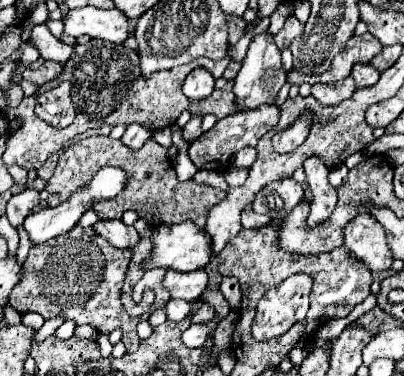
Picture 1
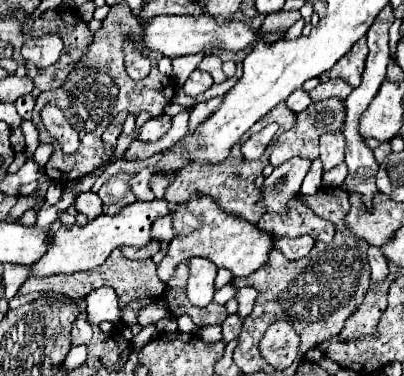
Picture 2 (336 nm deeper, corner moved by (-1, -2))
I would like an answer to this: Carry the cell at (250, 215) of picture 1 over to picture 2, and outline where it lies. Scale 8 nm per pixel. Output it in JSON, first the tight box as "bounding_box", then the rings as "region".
{"bounding_box":[275,236,315,260],"region":[[[299,236],[299,238],[277,238],[275,240],[275,246],[289,258],[289,260],[299,260],[299,258],[305,258],[311,248],[313,248],[315,240],[311,236]]]}

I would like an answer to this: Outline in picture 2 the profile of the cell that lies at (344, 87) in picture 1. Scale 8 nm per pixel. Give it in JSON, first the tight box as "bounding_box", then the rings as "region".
{"bounding_box":[309,80,351,102],"region":[[[327,80],[327,82],[321,82],[317,88],[313,88],[309,92],[311,100],[313,102],[319,102],[319,100],[327,100],[327,98],[339,98],[339,100],[345,100],[349,94],[351,94],[351,86],[343,80]]]}

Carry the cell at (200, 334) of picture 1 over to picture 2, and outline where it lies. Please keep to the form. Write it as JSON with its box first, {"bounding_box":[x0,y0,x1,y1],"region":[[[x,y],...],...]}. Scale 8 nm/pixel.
{"bounding_box":[223,314,243,344],"region":[[[233,314],[233,316],[227,316],[227,320],[223,322],[223,342],[227,344],[227,342],[231,342],[231,340],[235,340],[237,336],[239,336],[239,332],[241,332],[241,326],[243,326],[243,320],[237,316],[237,314]]]}

